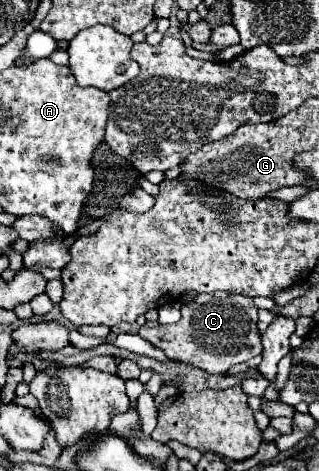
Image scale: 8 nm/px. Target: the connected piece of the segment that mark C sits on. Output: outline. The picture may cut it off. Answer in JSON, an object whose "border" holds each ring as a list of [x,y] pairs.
{"border":[[[223,291],[201,293],[193,303],[181,305],[181,319],[173,325],[139,329],[139,335],[163,349],[173,361],[183,361],[209,373],[227,373],[231,367],[259,355],[259,309],[245,295],[229,295]]]}

